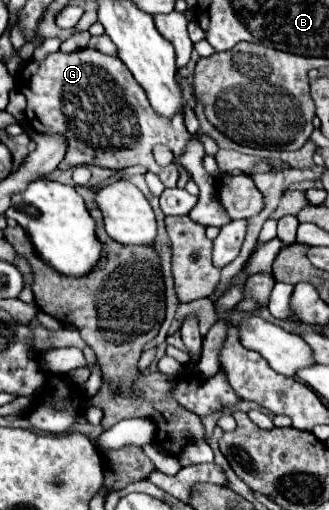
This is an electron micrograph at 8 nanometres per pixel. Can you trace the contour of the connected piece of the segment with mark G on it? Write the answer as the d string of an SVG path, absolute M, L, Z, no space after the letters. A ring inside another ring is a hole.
M84 48L72 54L62 52L48 54L42 62L28 62L24 66L22 74L18 76L18 90L26 96L28 102L26 106L28 126L40 134L66 138L66 156L58 164L60 170L84 164L94 164L110 170L120 170L126 166L144 166L148 172L154 172L166 188L176 188L182 164L174 160L168 166L158 166L152 150L156 144L164 144L172 150L174 156L182 156L192 140L192 134L186 132L186 128L182 128L182 120L180 126L166 126L166 122L160 116L154 116L154 110L150 108L140 84L134 80L134 76L130 76L130 70L116 56L108 56L92 48Z

